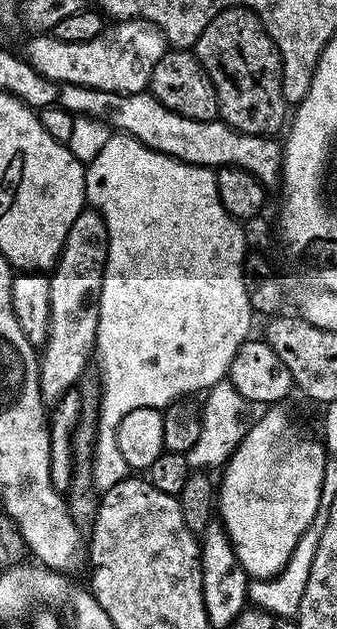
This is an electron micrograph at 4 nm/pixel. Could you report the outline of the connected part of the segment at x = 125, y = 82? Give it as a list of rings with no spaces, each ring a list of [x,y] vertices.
[[[134,19],[110,24],[87,43],[63,43],[52,35],[34,36],[27,52],[28,61],[52,81],[66,81],[108,93],[144,93],[148,90],[151,71],[167,51],[161,30],[148,21]]]

